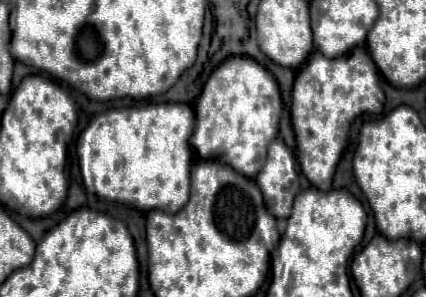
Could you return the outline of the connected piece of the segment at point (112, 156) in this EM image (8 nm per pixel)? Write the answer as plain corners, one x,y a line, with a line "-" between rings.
147,102
135,107
110,109
95,115
89,127
77,139
77,155
86,190
109,201
119,201
139,211
161,209
177,213
189,199
189,167
191,147
189,137
195,127
195,113
187,103

